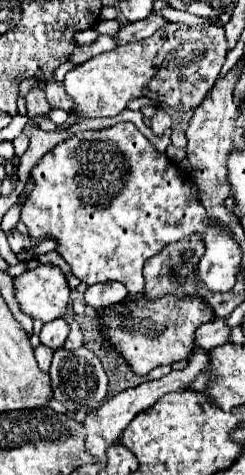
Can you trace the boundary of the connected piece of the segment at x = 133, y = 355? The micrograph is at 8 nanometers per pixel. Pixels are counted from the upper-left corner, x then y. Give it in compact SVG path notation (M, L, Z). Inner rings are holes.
M162 297L160 301L132 301L132 317L124 303L98 311L98 317L106 319L108 341L112 349L122 355L138 375L150 373L154 367L172 365L188 359L194 351L194 333L202 323L212 321L214 311L200 299L176 299ZM120 313L120 315L114 315Z

